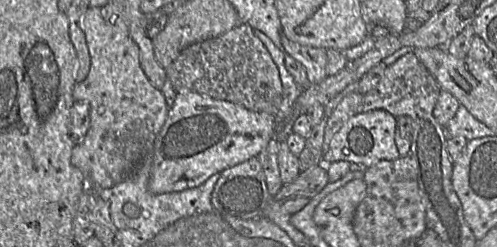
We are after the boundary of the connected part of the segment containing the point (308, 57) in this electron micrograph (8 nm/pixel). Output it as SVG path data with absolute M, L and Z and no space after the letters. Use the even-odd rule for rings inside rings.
M285 37L281 39L280 49L304 66L312 84L320 83L329 76L327 49L304 46Z

